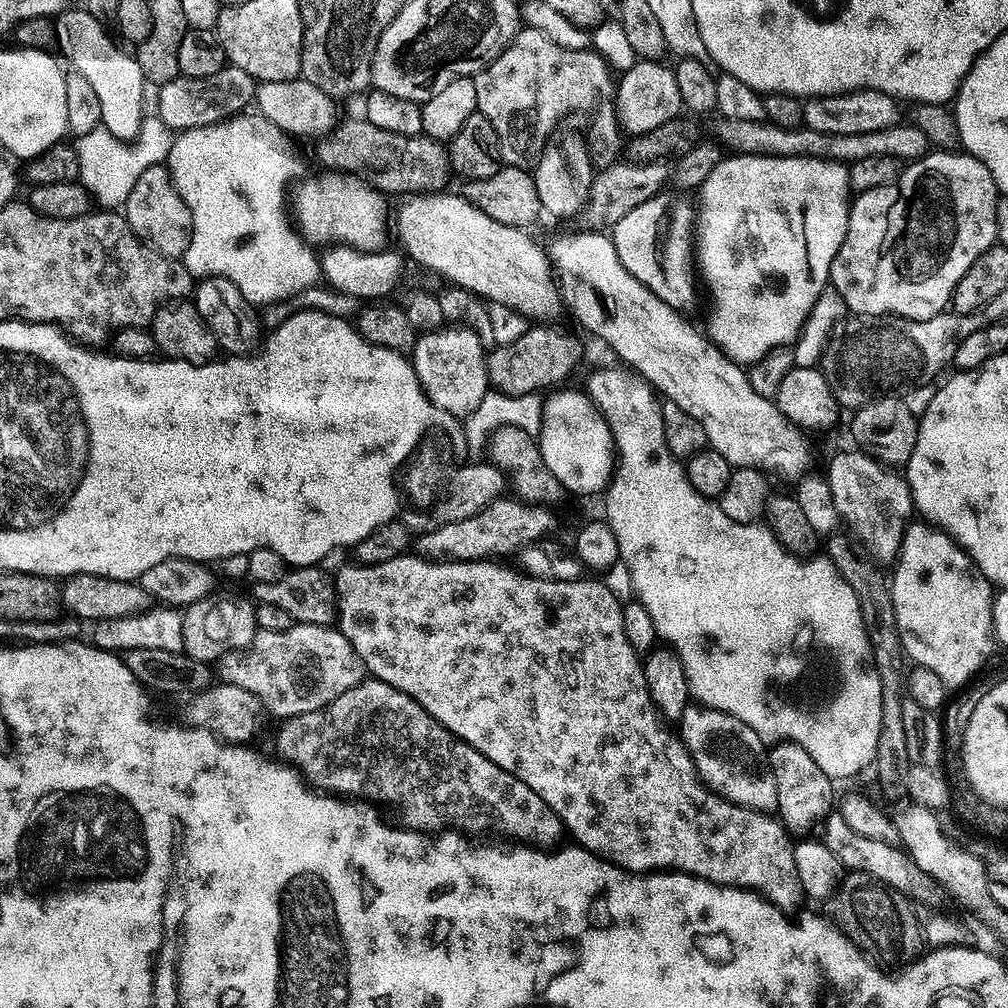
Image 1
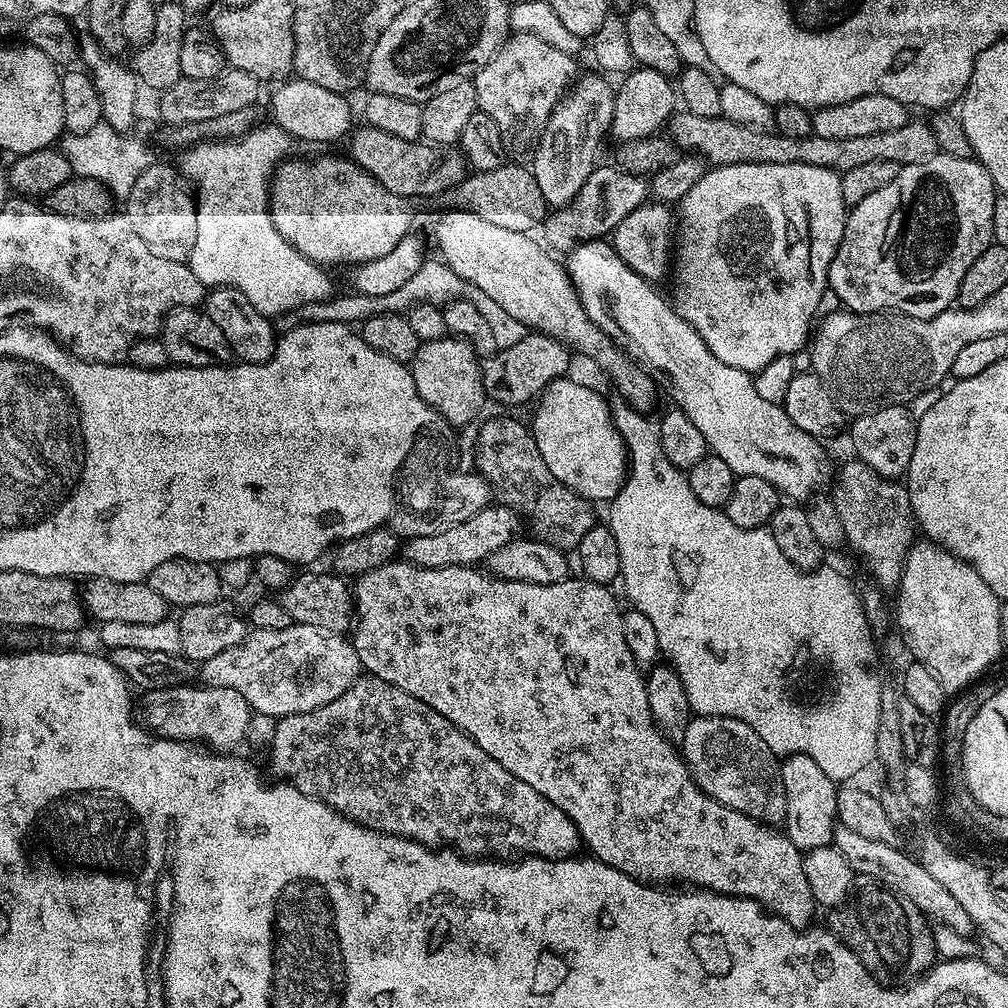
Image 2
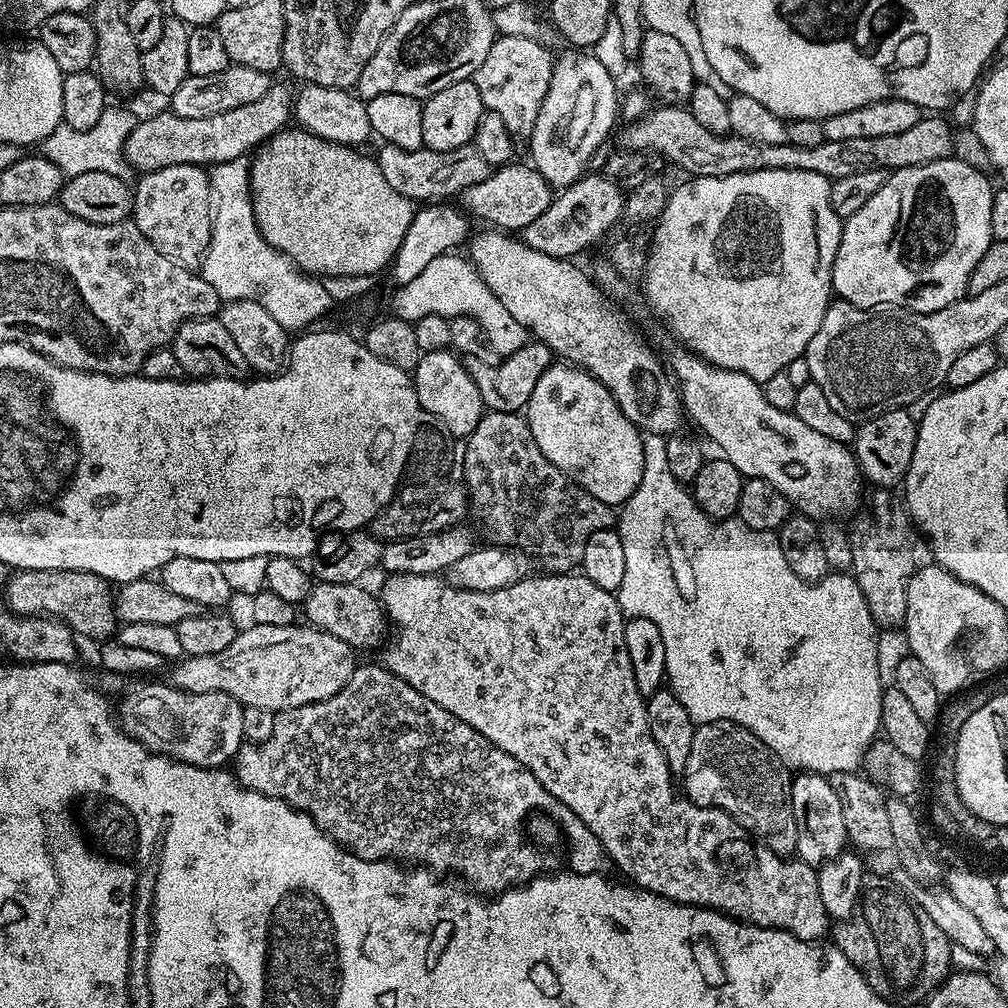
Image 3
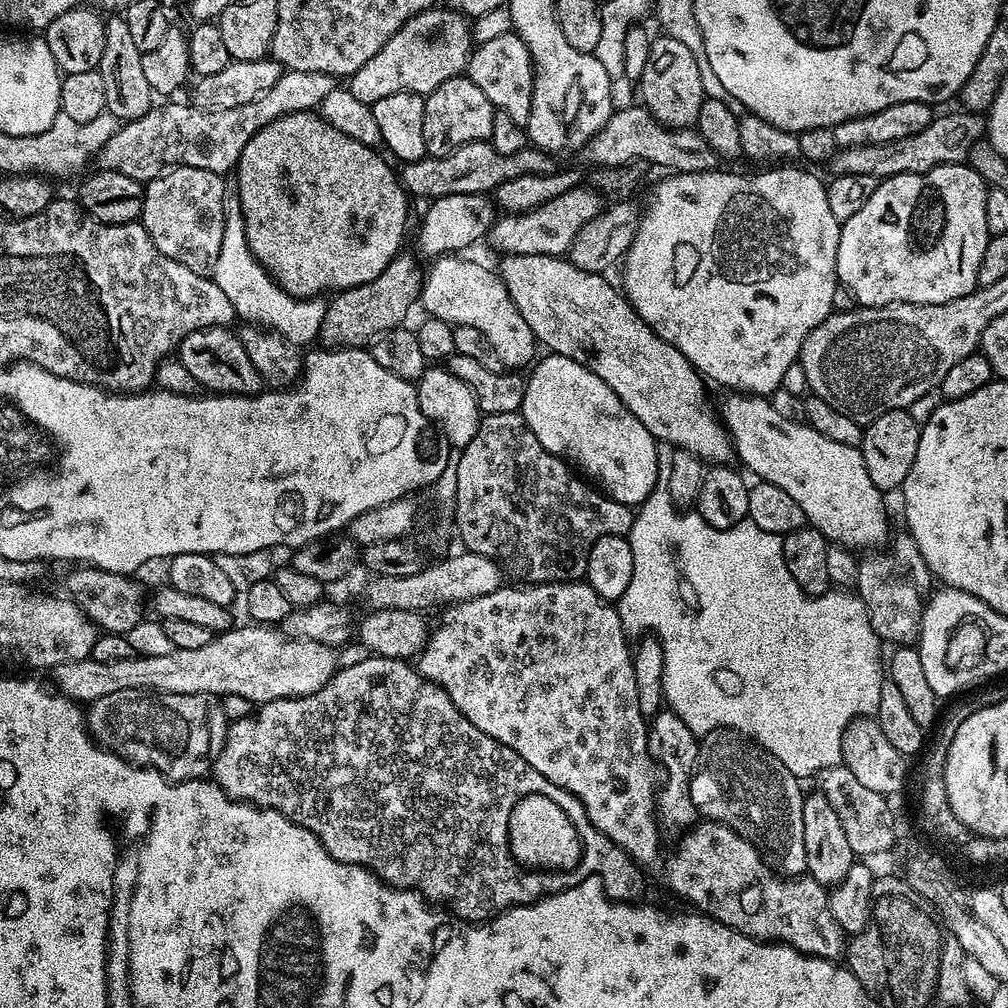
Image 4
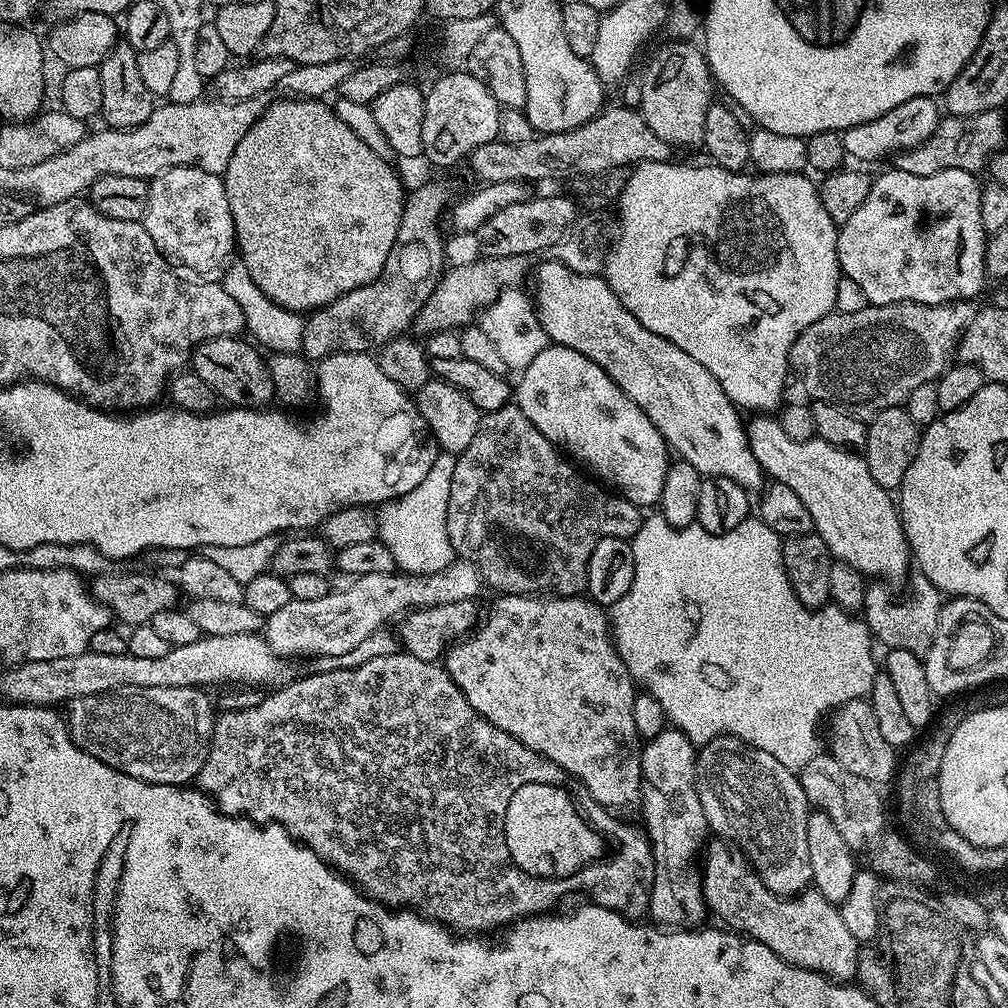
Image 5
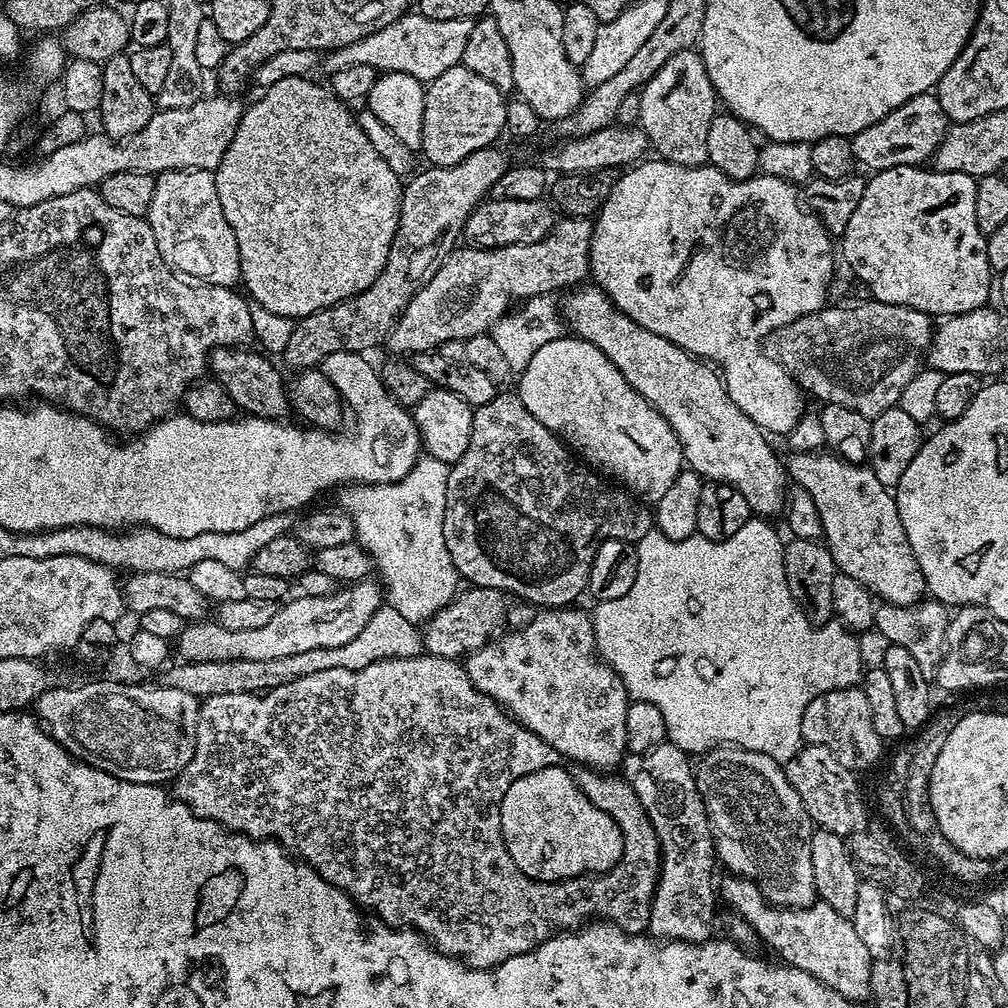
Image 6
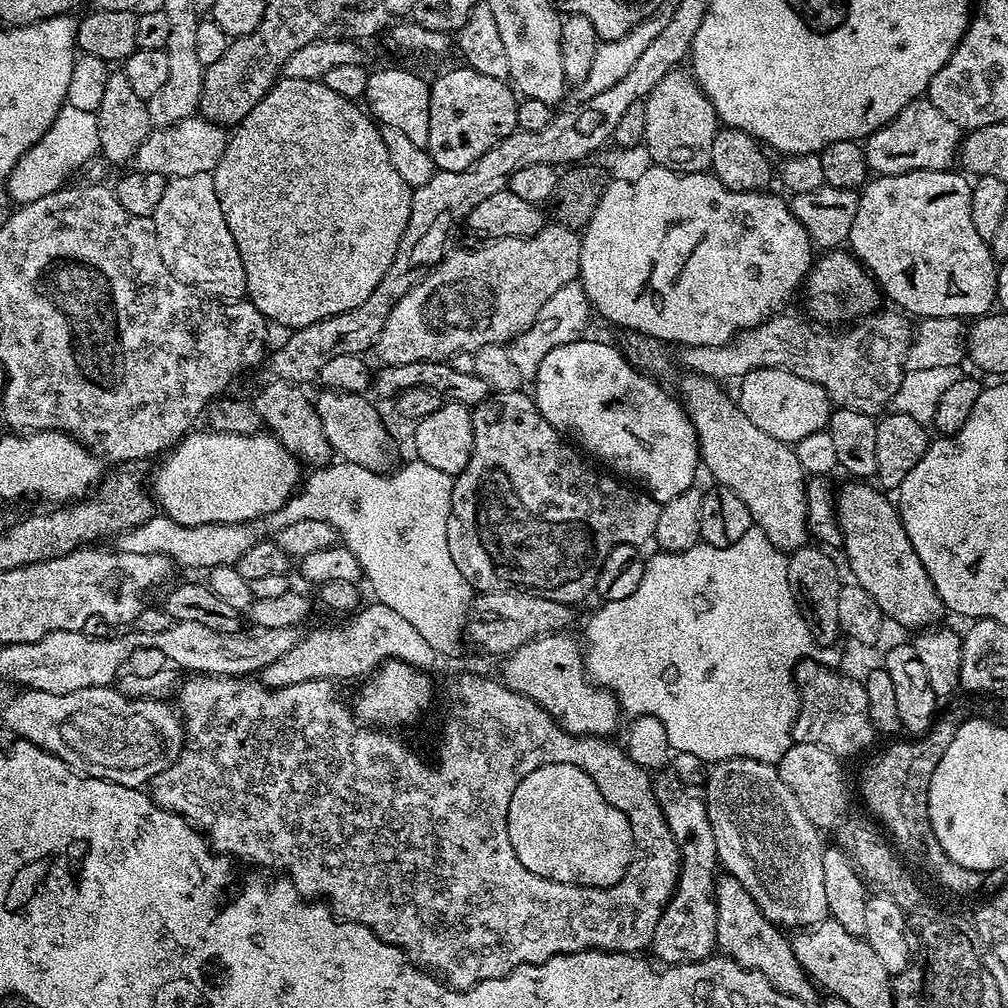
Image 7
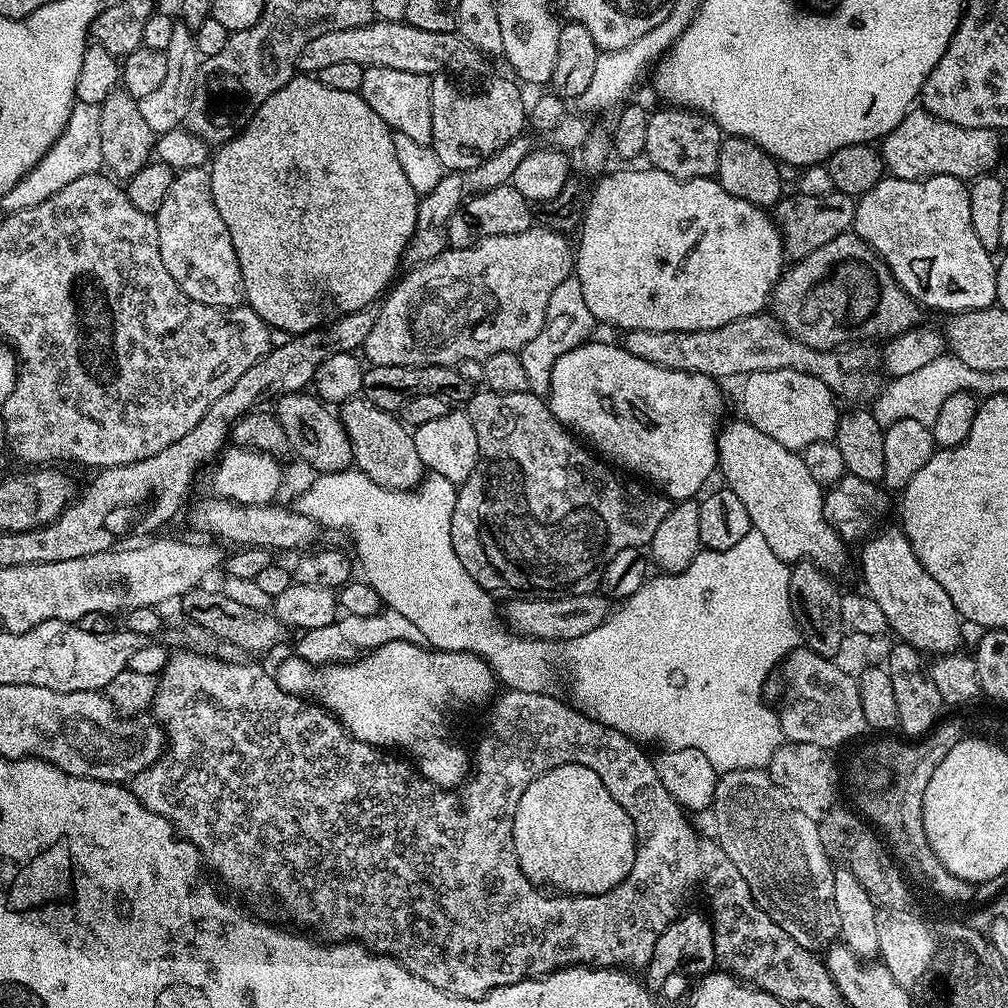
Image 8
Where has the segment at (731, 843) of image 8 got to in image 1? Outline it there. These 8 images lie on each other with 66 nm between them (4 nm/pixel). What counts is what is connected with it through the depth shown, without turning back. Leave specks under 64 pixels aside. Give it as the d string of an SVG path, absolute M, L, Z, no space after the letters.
M689 703L688 709L682 714L678 721L678 735L688 748L690 758L696 767L696 773L704 781L711 791L718 793L722 798L726 798L735 804L741 804L747 808L752 808L755 812L766 812L769 814L776 812L778 802L778 790L776 780L766 763L766 744L738 718L730 714L722 714L722 710L706 708L702 704Z

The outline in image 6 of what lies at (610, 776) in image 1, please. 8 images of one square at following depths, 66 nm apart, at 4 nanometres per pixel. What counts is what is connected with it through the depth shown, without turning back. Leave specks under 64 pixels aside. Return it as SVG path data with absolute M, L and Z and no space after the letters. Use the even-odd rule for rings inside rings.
M565 606L562 608L550 608L540 610L536 617L529 624L521 626L517 632L509 631L507 634L501 635L495 642L479 648L477 652L471 653L467 657L466 667L470 682L482 694L486 694L491 700L495 700L513 720L520 724L525 724L534 734L538 734L538 738L542 738L554 749L557 757L568 760L577 760L580 764L589 764L592 768L608 768L604 770L616 770L620 763L623 762L624 756L628 752L628 731L626 730L626 710L630 703L630 697L626 686L622 682L622 678L600 659L599 652L596 651L596 634L592 625L591 615L587 611L576 608L580 606ZM731 874L725 875L725 877L725 880L719 881L718 884L719 899L723 903L725 900L736 911L735 915L739 919L745 920L756 931L757 937L761 941L766 940L769 946L780 955L777 957L783 963L818 978L818 982L830 986L830 990L842 994L842 998L853 1002L864 1000L867 996L869 999L874 958L866 950L862 938L858 938L858 930L854 930L849 917L838 914L838 910L832 909L829 904L823 902L811 904L808 908L778 908L764 899L758 886L752 880L745 880L742 876Z

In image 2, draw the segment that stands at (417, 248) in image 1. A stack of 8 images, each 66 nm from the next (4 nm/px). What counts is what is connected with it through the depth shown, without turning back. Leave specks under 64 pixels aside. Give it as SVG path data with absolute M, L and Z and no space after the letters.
M444 210L436 217L432 232L436 235L438 256L454 274L460 275L468 286L492 298L528 330L562 342L573 353L581 352L597 360L608 371L609 378L616 383L627 403L633 408L648 410L658 393L656 381L636 361L625 356L605 332L594 326L594 322L590 322L565 265L561 261L559 264L556 261L559 259L539 239L531 240L533 237L527 232L494 226L477 214L463 210Z

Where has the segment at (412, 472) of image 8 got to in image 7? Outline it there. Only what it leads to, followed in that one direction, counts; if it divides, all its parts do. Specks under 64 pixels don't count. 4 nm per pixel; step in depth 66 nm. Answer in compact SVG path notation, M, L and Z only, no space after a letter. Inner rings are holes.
M325 387L314 396L316 413L326 430L326 438L337 453L349 464L357 464L375 474L391 469L392 448L388 445L388 428L380 412L367 400L367 395ZM389 467L389 468L388 468Z

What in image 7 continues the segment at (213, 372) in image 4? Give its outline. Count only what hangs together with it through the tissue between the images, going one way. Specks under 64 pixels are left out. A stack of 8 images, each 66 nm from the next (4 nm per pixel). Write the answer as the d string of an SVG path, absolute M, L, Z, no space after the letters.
M268 378L257 390L256 397L251 397L250 403L254 410L258 410L261 425L280 441L287 452L299 458L305 465L324 466L333 459L334 450L326 438L326 430L322 430L315 403L309 397L307 400L304 392L303 387L292 384L289 380Z

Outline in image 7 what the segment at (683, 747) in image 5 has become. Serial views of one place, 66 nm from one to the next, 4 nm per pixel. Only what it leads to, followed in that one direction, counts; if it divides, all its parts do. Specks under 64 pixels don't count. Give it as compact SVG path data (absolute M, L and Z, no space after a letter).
M668 770L661 771L655 777L654 787L662 814L670 826L670 834L673 835L680 848L680 873L677 876L676 889L662 910L662 918L658 918L658 926L654 926L650 952L651 955L656 955L655 959L664 966L693 964L695 960L707 960L717 951L718 861L714 830L708 821L708 805L697 793L695 796L694 793L687 792L684 789L687 788L685 781L679 776Z

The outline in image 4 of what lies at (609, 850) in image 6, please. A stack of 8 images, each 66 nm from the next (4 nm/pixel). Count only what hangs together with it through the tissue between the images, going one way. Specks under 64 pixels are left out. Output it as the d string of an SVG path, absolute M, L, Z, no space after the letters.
M528 792L520 797L510 814L508 845L521 866L532 870L561 870L579 865L582 859L582 840L576 833L576 824L559 804L559 799L544 796L541 792Z

